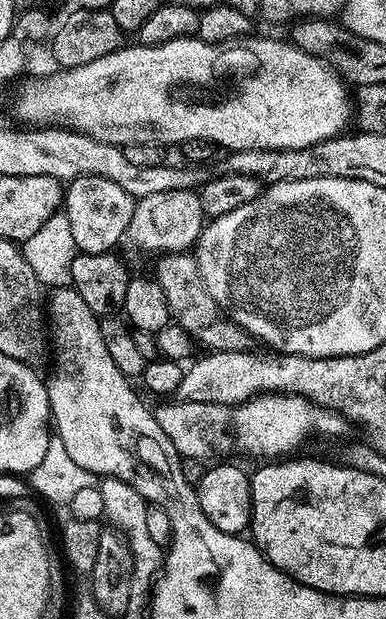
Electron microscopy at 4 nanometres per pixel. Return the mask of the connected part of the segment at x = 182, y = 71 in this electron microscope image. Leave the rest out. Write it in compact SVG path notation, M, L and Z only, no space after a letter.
M199 36L170 40L161 46L125 44L110 52L110 56L102 56L102 60L73 70L61 69L54 80L33 94L28 114L47 127L71 128L121 148L147 142L179 144L201 138L213 147L225 146L228 152L302 150L341 137L347 131L344 129L348 117L354 114L354 102L350 96L348 99L345 79L323 58L302 52L291 41L256 37L218 44L203 42Z

